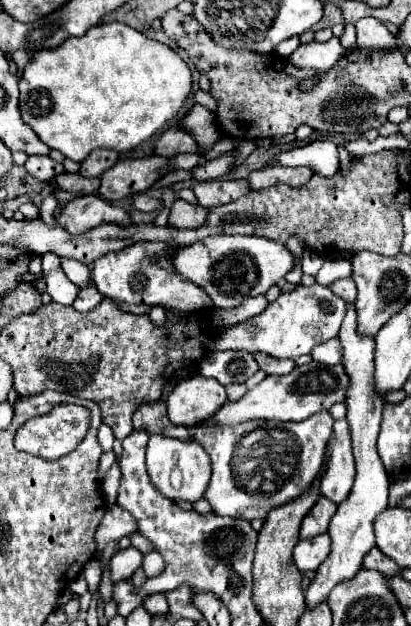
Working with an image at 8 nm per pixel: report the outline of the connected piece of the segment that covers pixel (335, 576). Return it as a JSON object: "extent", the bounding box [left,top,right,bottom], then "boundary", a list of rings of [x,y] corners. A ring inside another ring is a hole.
{"extent":[305,304,389,606],"boundary":[[[347,304],[347,316],[341,324],[339,340],[343,344],[343,364],[347,368],[347,374],[351,376],[351,392],[347,392],[347,420],[351,428],[351,438],[353,438],[353,456],[355,456],[355,484],[331,518],[329,524],[329,536],[331,536],[331,552],[327,560],[319,566],[315,580],[305,592],[305,602],[307,606],[315,606],[323,600],[327,600],[331,588],[339,580],[349,580],[355,576],[361,568],[363,556],[375,546],[375,534],[373,534],[373,522],[377,514],[381,514],[387,508],[387,496],[389,496],[389,476],[383,468],[383,462],[377,454],[377,436],[379,436],[379,426],[381,426],[381,410],[383,410],[383,400],[371,392],[371,372],[373,372],[373,350],[375,350],[375,340],[367,340],[367,336],[359,336],[355,332],[355,308]]]}

